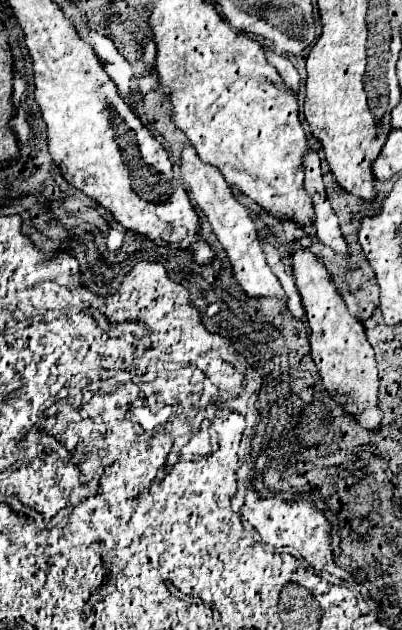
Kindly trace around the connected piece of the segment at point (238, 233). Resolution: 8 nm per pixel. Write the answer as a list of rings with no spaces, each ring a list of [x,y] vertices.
[[[188,144],[184,146],[184,152],[182,152],[182,176],[180,176],[180,182],[186,186],[186,190],[188,190],[190,198],[194,200],[196,208],[200,208],[206,214],[208,222],[212,224],[214,234],[218,236],[220,244],[224,246],[224,250],[228,254],[234,278],[240,284],[240,288],[246,292],[246,296],[250,296],[250,298],[270,298],[272,296],[272,298],[282,300],[284,306],[286,306],[288,296],[284,294],[278,276],[272,272],[272,268],[266,262],[266,256],[262,252],[262,244],[260,244],[256,226],[254,226],[252,218],[248,216],[248,210],[232,196],[232,190],[226,184],[220,170],[214,168],[212,164],[200,162],[196,150],[192,146],[188,146]]]

